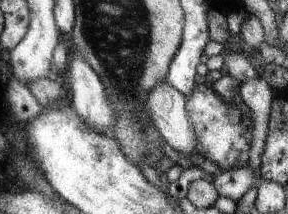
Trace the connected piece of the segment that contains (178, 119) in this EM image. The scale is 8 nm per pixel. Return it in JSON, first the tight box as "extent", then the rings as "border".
{"extent":[146,82,199,156],"border":[[[164,82],[150,92],[146,103],[152,122],[167,144],[185,156],[199,154],[195,149],[198,140],[186,109],[185,96]]]}

